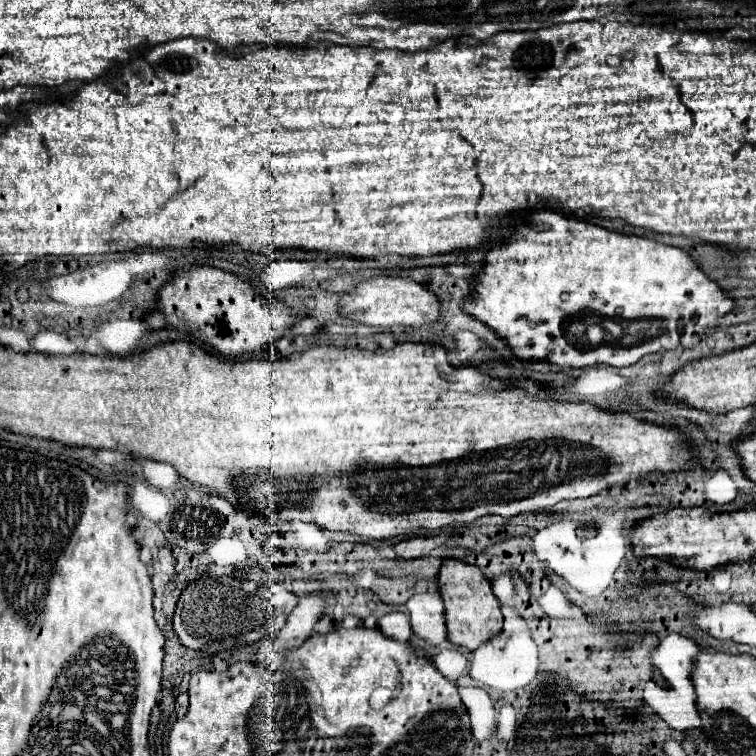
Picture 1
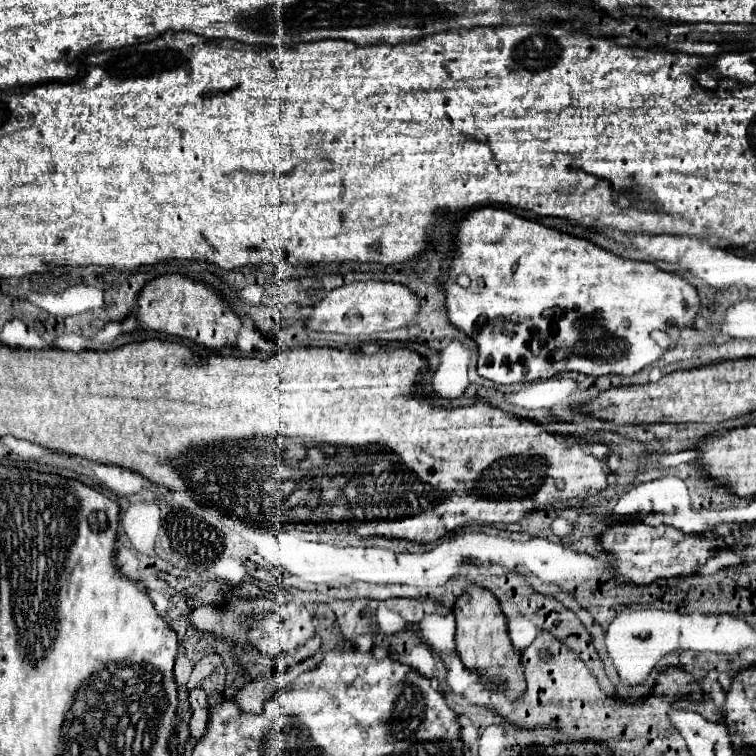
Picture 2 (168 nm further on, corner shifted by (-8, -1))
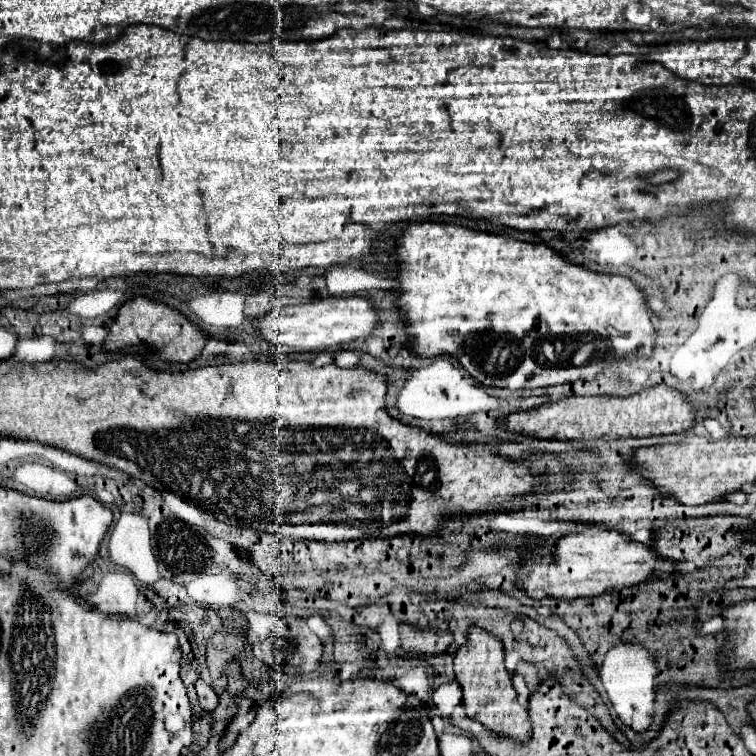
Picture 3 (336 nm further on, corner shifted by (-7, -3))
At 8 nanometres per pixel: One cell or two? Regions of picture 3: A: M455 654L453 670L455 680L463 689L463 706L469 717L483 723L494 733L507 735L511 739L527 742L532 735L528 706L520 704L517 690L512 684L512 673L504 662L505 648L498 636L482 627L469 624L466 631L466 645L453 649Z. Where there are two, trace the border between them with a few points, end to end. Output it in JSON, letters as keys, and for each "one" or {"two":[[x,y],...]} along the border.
{"A":"one"}

